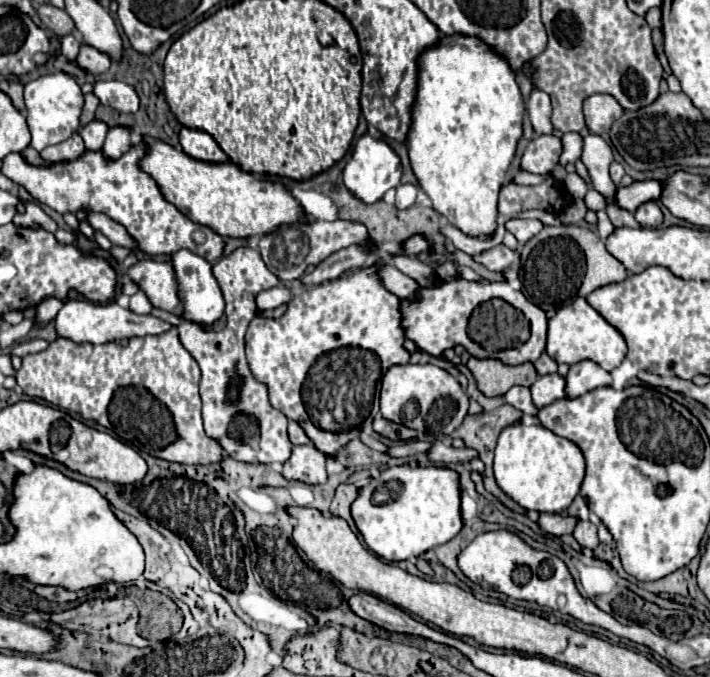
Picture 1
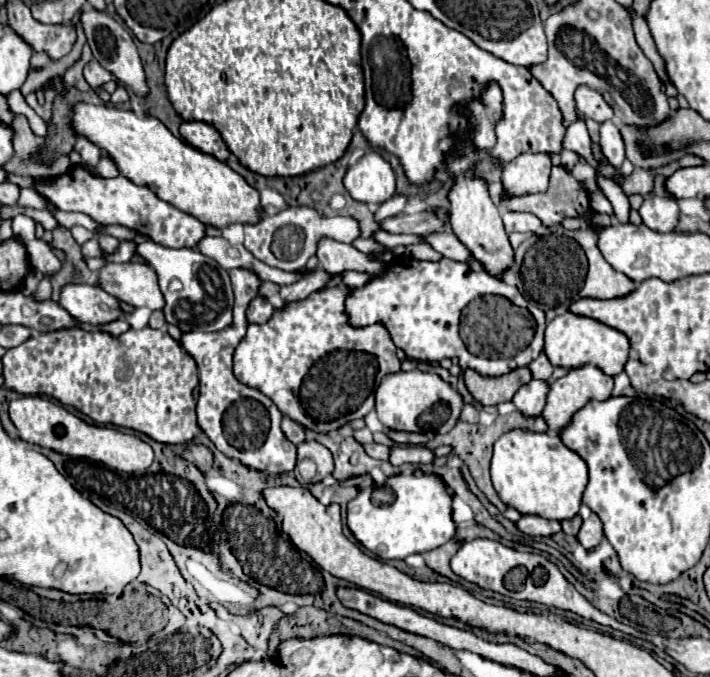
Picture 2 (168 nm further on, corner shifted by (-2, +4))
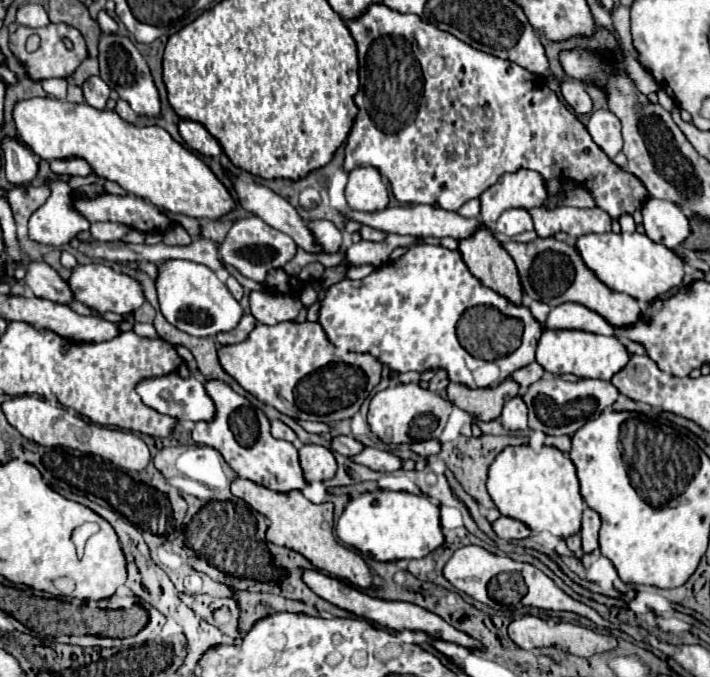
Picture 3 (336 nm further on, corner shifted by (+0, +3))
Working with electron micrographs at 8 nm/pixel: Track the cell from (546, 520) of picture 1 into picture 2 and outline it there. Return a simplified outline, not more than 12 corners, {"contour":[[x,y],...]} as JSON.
{"contour":[[522,516],[516,528],[528,536],[552,536],[558,522],[540,516]]}

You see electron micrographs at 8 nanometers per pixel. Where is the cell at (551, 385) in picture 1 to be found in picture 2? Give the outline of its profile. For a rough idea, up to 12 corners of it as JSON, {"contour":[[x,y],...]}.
{"contour":[[528,382],[512,398],[526,418],[544,410],[546,382]]}

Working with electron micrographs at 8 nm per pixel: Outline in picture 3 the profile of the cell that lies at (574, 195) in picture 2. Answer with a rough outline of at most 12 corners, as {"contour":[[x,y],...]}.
{"contour":[[534,207],[538,237],[558,231],[578,239],[610,231],[606,211]]}

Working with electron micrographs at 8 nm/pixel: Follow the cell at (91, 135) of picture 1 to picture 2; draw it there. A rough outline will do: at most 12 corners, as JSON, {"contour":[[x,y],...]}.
{"contour":[[78,138],[72,150],[80,154],[82,164],[94,170],[100,150],[86,138]]}

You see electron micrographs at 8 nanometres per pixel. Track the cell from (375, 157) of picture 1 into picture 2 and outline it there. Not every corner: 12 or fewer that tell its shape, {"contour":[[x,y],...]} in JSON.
{"contour":[[372,150],[346,172],[344,186],[358,202],[394,196],[390,164]]}

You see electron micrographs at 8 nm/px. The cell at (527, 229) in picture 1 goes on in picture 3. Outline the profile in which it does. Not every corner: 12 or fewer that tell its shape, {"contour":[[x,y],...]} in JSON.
{"contour":[[508,209],[494,231],[512,237],[534,229],[526,209]]}

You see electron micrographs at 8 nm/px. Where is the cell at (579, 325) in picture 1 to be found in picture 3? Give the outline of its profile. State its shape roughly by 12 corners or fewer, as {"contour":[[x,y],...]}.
{"contour":[[544,329],[536,361],[610,381],[630,355],[616,337]]}

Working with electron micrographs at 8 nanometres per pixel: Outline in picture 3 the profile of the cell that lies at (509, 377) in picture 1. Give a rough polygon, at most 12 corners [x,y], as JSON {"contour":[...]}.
{"contour":[[518,383],[470,389],[448,385],[448,399],[482,421],[500,417]]}

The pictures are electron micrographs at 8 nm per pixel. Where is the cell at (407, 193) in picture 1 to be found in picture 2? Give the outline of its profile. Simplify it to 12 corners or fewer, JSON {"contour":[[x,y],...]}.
{"contour":[[392,196],[376,208],[374,220],[400,214],[406,198]]}

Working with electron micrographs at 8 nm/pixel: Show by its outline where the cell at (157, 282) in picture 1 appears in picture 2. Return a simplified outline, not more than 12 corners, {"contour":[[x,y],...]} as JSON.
{"contour":[[140,262],[106,264],[98,286],[134,308],[164,308],[156,272]]}

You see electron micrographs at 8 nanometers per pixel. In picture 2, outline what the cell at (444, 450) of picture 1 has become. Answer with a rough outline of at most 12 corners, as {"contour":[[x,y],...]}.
{"contour":[[394,446],[392,466],[430,464],[434,454],[426,446]]}

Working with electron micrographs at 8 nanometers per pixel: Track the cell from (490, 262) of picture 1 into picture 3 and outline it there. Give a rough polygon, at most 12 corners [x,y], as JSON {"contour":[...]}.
{"contour":[[412,235],[380,243],[358,241],[346,249],[350,267],[380,267],[396,247],[420,245]]}

